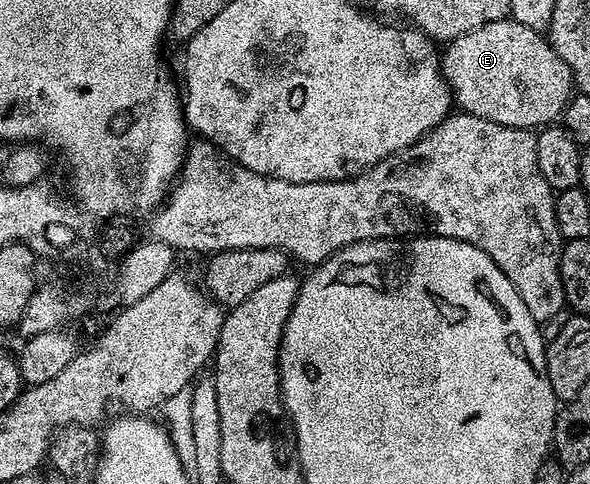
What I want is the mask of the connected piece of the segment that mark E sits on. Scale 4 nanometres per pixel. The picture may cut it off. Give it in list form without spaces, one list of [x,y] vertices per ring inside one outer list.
[[[510,19],[490,21],[446,42],[441,53],[441,68],[447,86],[451,88],[451,100],[462,112],[489,119],[489,123],[501,123],[514,129],[535,131],[558,122],[563,116],[567,102],[573,96],[571,69],[565,63],[565,59],[557,55],[550,40],[543,33],[535,33],[529,27]]]

